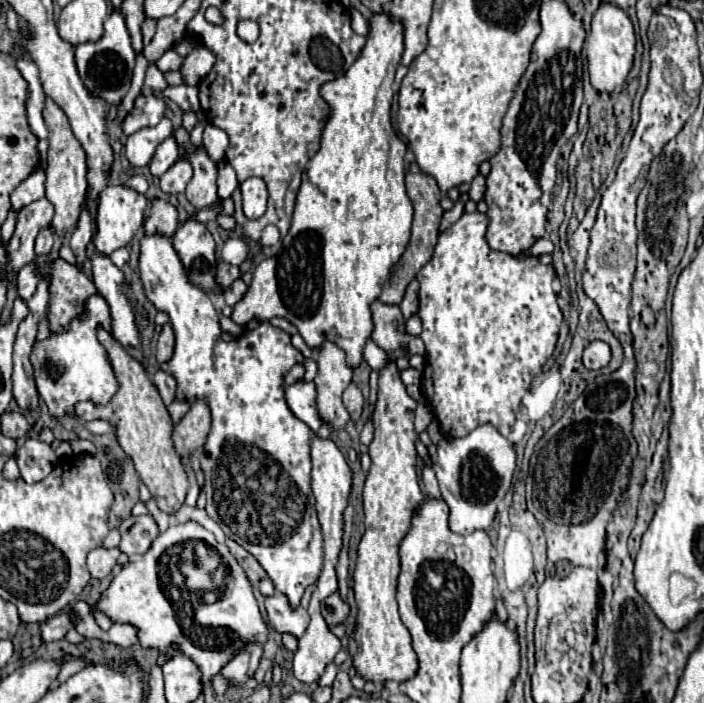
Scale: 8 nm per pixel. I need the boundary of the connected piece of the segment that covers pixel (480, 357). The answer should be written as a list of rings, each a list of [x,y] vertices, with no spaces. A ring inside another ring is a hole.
[[[464,212],[456,224],[440,234],[432,260],[416,274],[420,282],[420,338],[426,344],[422,394],[446,438],[462,438],[482,424],[492,424],[500,434],[508,436],[520,410],[520,398],[552,356],[562,324],[562,312],[552,290],[554,268],[542,264],[536,256],[494,252],[484,234],[486,214]]]

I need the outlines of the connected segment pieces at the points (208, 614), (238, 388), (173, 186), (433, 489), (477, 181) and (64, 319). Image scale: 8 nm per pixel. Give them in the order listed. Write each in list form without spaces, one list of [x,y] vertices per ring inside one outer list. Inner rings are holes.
[[[196,522],[170,526],[152,542],[146,554],[132,560],[120,570],[120,574],[116,574],[116,578],[112,580],[110,588],[102,594],[96,608],[104,612],[108,618],[112,618],[114,622],[134,624],[138,628],[140,644],[146,648],[168,650],[170,644],[178,644],[180,652],[198,664],[202,672],[202,680],[206,682],[220,672],[220,668],[234,656],[238,648],[242,648],[252,640],[266,642],[266,624],[260,616],[250,580],[246,578],[244,570],[228,570],[226,574],[228,590],[222,588],[220,602],[212,602],[212,604],[204,602],[202,598],[204,594],[196,596],[196,592],[190,592],[184,586],[176,586],[172,582],[168,570],[170,550],[174,548],[176,542],[186,542],[186,540],[212,540],[212,532],[198,526]]]
[[[144,236],[140,240],[140,278],[148,300],[162,312],[170,316],[170,324],[176,334],[176,348],[170,362],[160,368],[172,374],[178,382],[176,398],[204,398],[212,410],[212,428],[200,456],[200,464],[206,476],[206,512],[212,520],[220,524],[224,534],[246,548],[266,570],[268,578],[274,582],[276,592],[284,594],[292,608],[300,604],[304,590],[316,584],[324,566],[324,546],[322,546],[321,526],[316,512],[316,500],[310,488],[310,428],[300,422],[284,400],[282,378],[294,366],[302,364],[304,356],[290,342],[290,334],[270,322],[260,322],[254,330],[240,336],[238,340],[224,342],[220,338],[218,312],[214,310],[210,298],[192,282],[188,282],[186,270],[172,248],[168,236]],[[252,500],[256,510],[246,514],[244,504]],[[246,514],[246,526],[238,526],[238,520]]]
[[[178,160],[162,178],[160,178],[160,188],[166,194],[180,194],[186,190],[186,182],[192,178],[192,166],[186,160]]]
[[[426,462],[422,464],[422,484],[424,484],[424,490],[426,490],[426,494],[430,498],[440,498],[440,490],[438,490],[438,482],[436,482],[434,470]]]
[[[478,174],[478,176],[472,180],[468,196],[470,196],[470,200],[474,200],[474,202],[482,200],[482,196],[484,196],[484,176],[482,176],[482,174]]]
[[[58,258],[52,264],[50,284],[50,330],[68,328],[70,320],[82,312],[82,304],[96,292],[92,280],[76,266]]]

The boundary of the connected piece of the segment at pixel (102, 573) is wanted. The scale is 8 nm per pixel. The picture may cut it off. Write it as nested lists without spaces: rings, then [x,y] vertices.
[[[104,546],[100,548],[94,548],[90,554],[88,554],[88,570],[90,570],[90,576],[92,578],[106,578],[112,568],[116,566],[116,558],[118,558],[120,550],[108,550]]]

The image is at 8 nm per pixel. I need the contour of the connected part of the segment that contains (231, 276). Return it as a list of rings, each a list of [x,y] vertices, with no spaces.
[[[218,262],[218,266],[216,266],[216,282],[222,286],[222,290],[228,290],[232,286],[232,282],[238,280],[238,278],[240,278],[240,268],[238,266]]]

